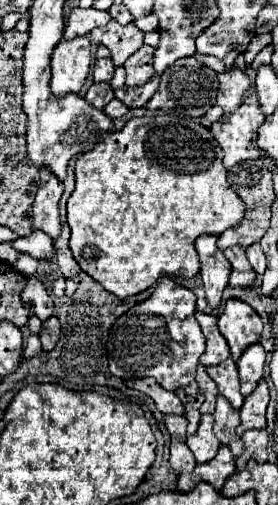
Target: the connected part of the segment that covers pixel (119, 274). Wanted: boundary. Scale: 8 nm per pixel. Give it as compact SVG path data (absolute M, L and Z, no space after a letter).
M157 114L157 116L139 116L131 118L121 130L115 130L107 134L93 150L81 154L75 164L75 190L67 200L67 222L71 226L71 252L77 264L83 272L87 272L93 280L97 280L107 292L115 294L117 298L135 296L139 292L145 292L147 288L155 286L161 276L177 276L177 278L193 278L199 272L199 256L195 252L195 240L201 234L221 234L227 228L239 226L245 214L245 204L241 198L233 192L233 188L227 182L227 170L221 164L223 154L221 146L217 146L217 140L213 138L211 130L193 122L191 118L183 118L179 114Z

